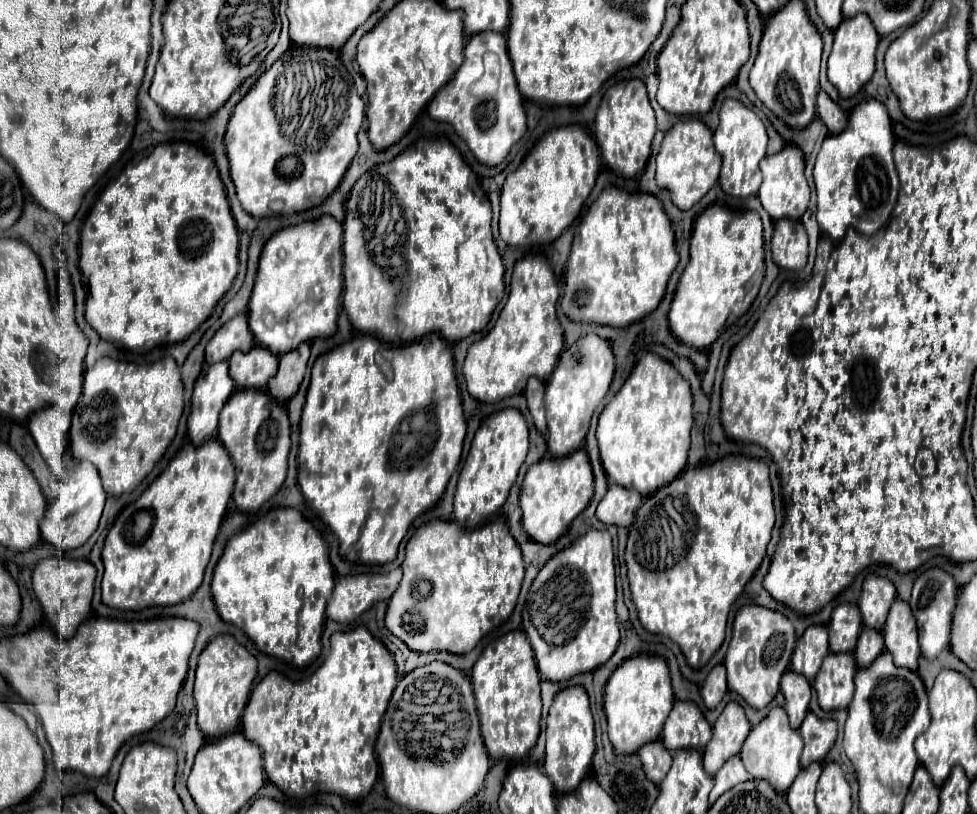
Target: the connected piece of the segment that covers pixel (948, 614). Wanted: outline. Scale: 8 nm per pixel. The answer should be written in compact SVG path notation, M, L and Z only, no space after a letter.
M932 568L914 582L910 608L920 628L920 648L924 658L936 658L942 650L950 648L950 622L952 622L952 610L956 606L956 596L958 596L958 586L954 578L944 570Z

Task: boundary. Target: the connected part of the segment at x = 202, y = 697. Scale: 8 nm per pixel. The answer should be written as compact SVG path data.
M216 636L200 654L198 670L196 670L196 684L194 684L194 698L196 698L196 716L200 732L214 740L222 738L224 734L236 732L242 710L248 702L252 684L256 678L256 658L238 644L232 636Z

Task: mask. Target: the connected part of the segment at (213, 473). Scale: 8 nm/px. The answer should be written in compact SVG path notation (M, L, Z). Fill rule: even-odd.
M218 442L182 450L110 528L102 548L102 602L118 610L142 610L190 598L202 584L235 477L235 467Z

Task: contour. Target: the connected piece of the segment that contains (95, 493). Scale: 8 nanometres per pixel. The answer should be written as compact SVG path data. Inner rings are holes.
M78 462L74 468L66 470L60 478L60 494L50 504L44 520L40 522L42 538L52 542L60 550L76 550L80 548L98 528L98 520L106 502L106 494L100 482L100 474L92 462Z

